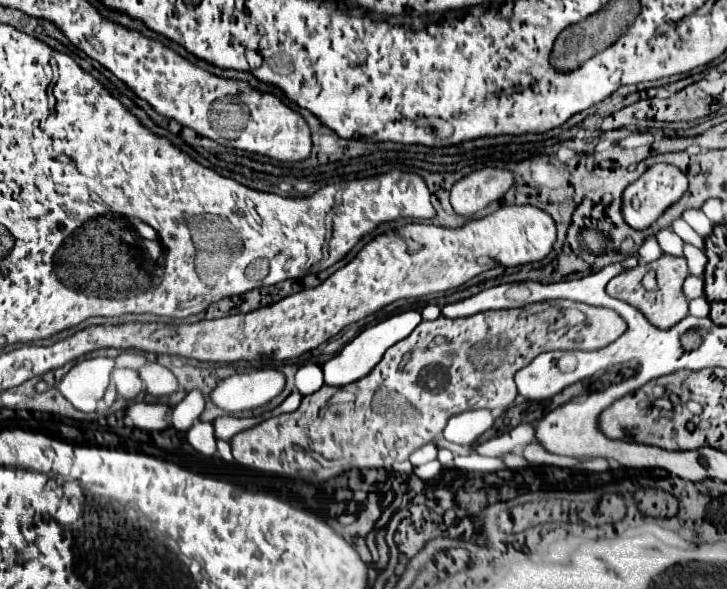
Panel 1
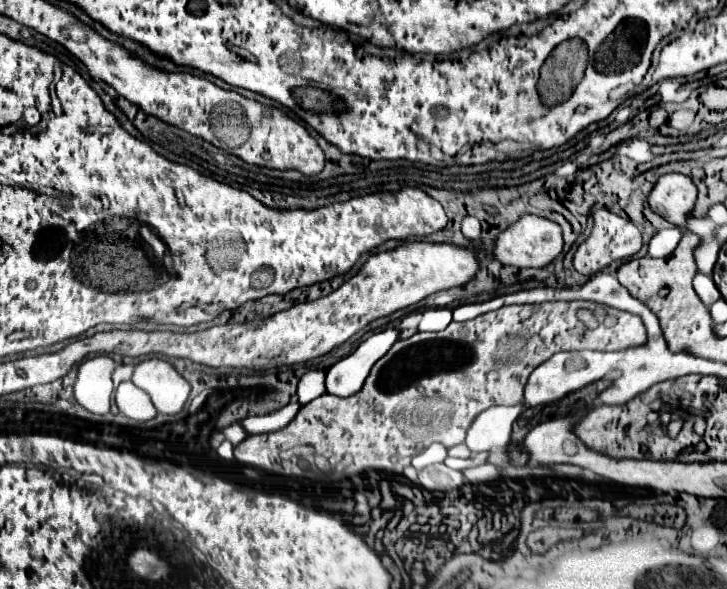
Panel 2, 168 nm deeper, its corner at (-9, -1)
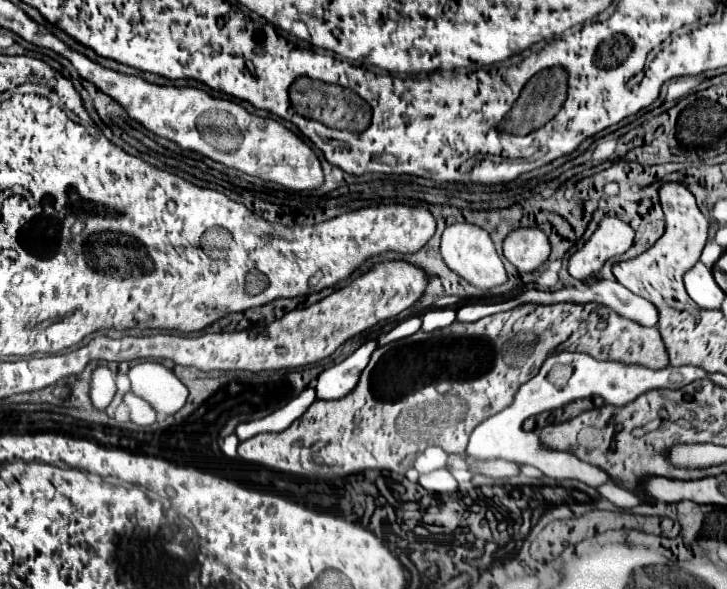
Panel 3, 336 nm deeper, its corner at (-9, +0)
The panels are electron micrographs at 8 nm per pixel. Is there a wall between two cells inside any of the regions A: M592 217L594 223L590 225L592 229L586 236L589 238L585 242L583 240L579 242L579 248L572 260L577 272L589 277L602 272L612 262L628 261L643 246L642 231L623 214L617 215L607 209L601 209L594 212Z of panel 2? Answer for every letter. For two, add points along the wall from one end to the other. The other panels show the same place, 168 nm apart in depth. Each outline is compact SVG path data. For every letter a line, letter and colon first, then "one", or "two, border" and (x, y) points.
A: one

